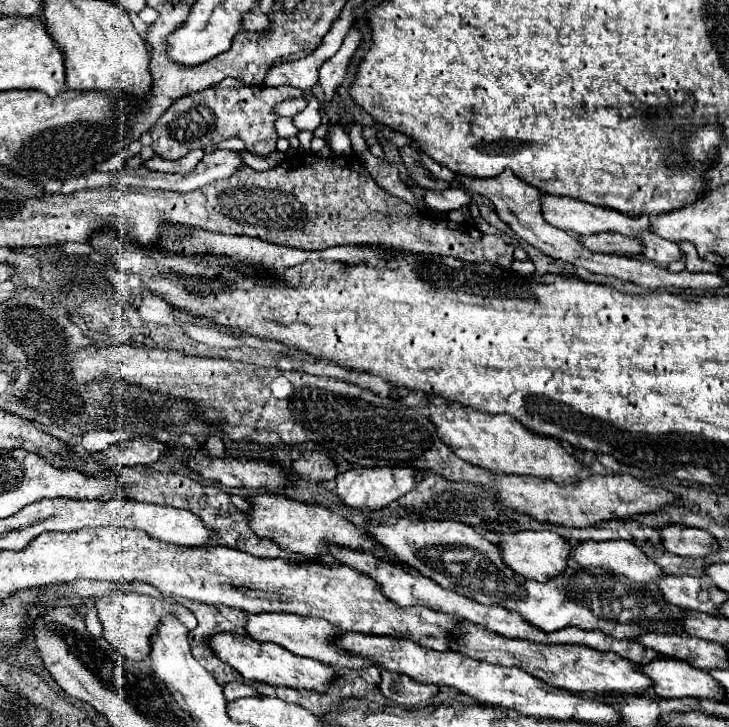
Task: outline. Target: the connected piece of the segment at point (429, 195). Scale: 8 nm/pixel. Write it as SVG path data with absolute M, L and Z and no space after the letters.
M450 187L444 191L436 191L436 189L426 189L422 203L426 207L430 207L432 211L438 213L448 213L452 209L458 209L462 205L472 203L472 195L468 191L464 191L462 187Z

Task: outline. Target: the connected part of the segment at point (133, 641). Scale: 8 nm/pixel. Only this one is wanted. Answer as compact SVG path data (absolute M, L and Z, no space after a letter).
M116 591L116 593L96 599L96 609L98 609L98 619L102 621L102 627L104 627L104 639L110 641L124 655L124 659L128 659L132 663L140 663L150 657L150 651L152 651L150 639L160 629L160 623L166 615L174 615L188 631L192 631L192 627L196 627L196 617L190 609L186 609L180 603L154 599L150 595Z

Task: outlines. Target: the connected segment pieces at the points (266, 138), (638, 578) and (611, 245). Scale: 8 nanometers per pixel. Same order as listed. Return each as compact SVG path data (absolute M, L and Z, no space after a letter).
M224 79L218 85L212 85L204 91L188 93L176 99L152 127L152 149L162 159L180 159L192 149L218 145L224 139L238 137L244 141L250 153L268 157L276 151L276 141L278 141L274 129L274 121L278 117L272 113L274 105L284 99L302 95L304 93L300 93L300 89L292 87L246 85L238 79Z
M584 541L572 551L582 567L600 567L636 583L660 581L664 571L630 541Z
M596 233L596 237L580 237L578 241L592 253L640 253L640 241L632 241L632 237L620 237L620 233Z

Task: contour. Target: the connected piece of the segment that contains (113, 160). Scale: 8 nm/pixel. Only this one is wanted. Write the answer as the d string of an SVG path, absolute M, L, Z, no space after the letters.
M123 149L116 155L112 155L112 157L109 157L102 163L97 164L96 167L93 168L93 170L101 172L119 171L124 168L126 161L133 155L134 154L131 151Z

